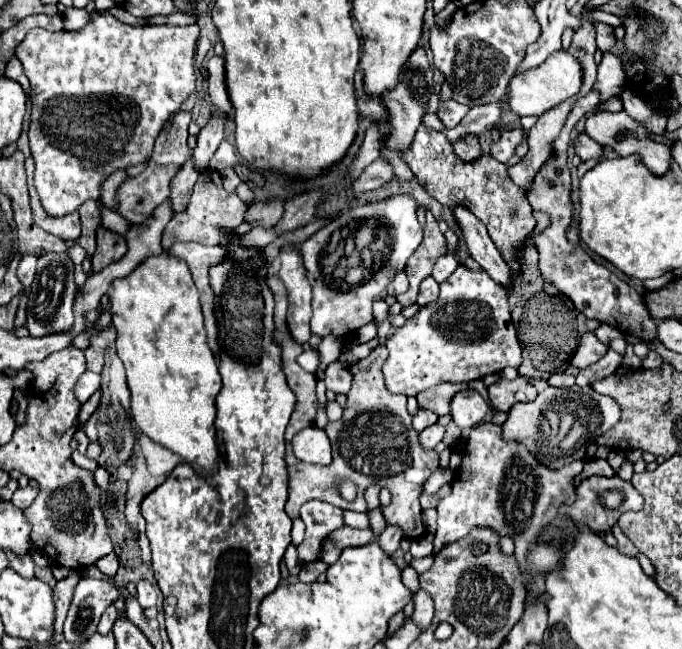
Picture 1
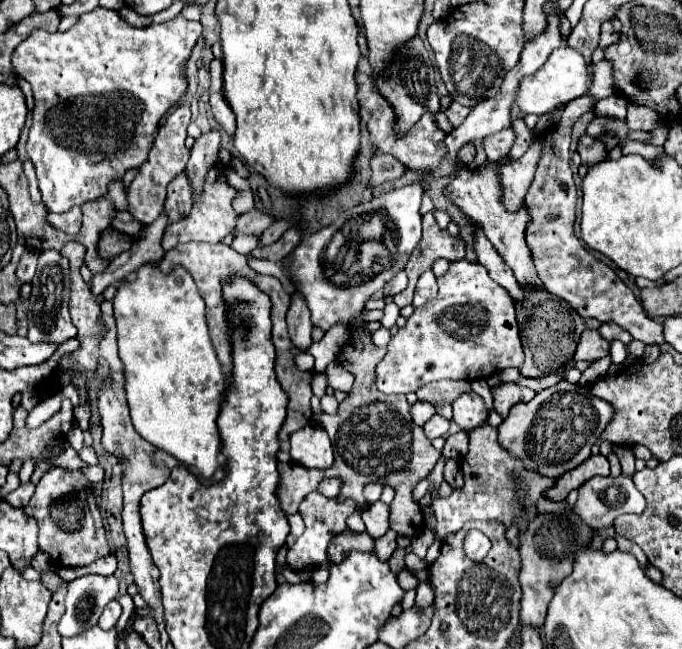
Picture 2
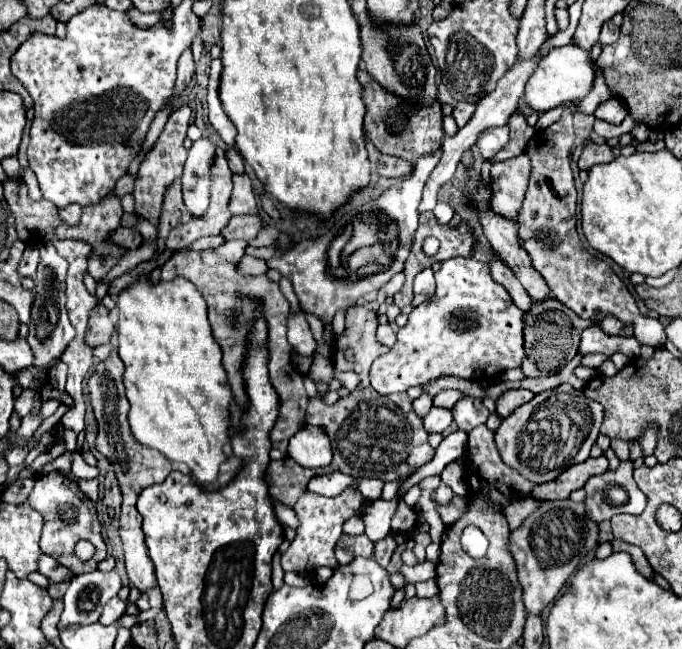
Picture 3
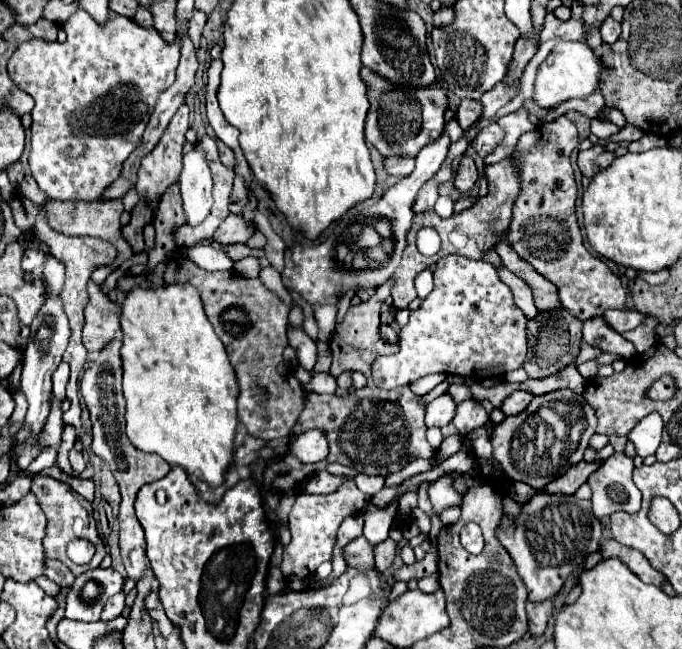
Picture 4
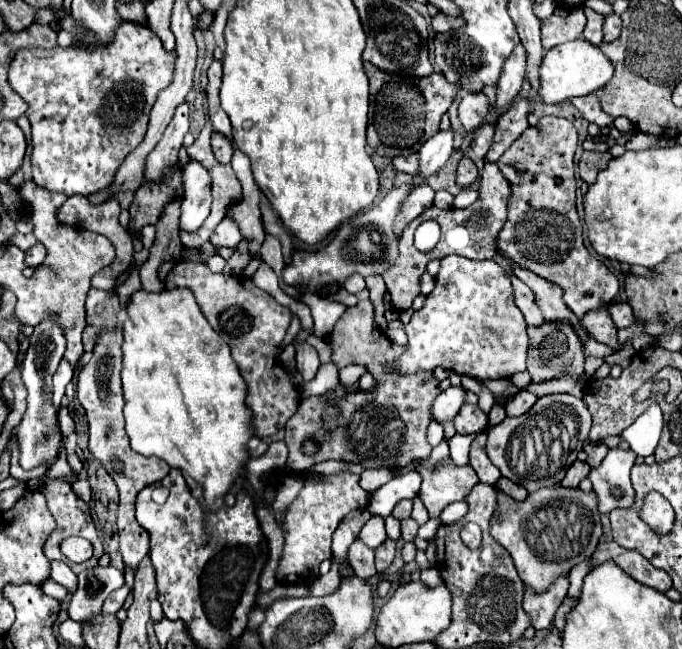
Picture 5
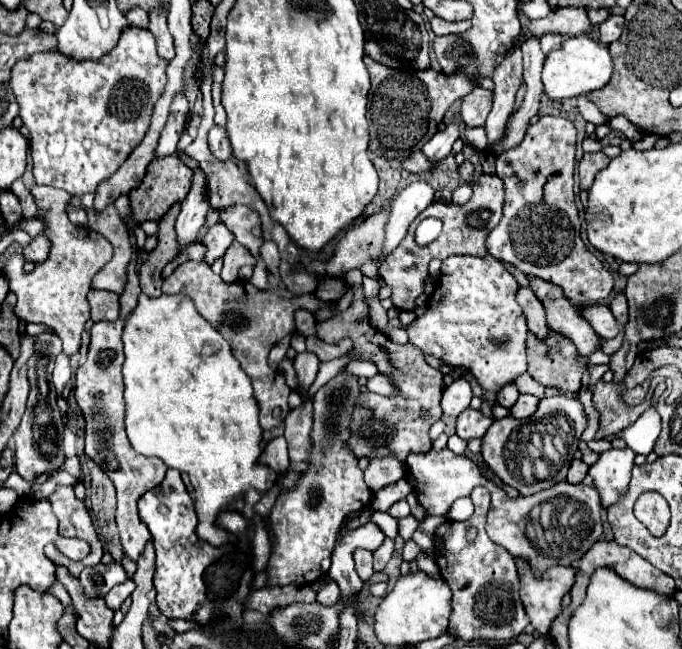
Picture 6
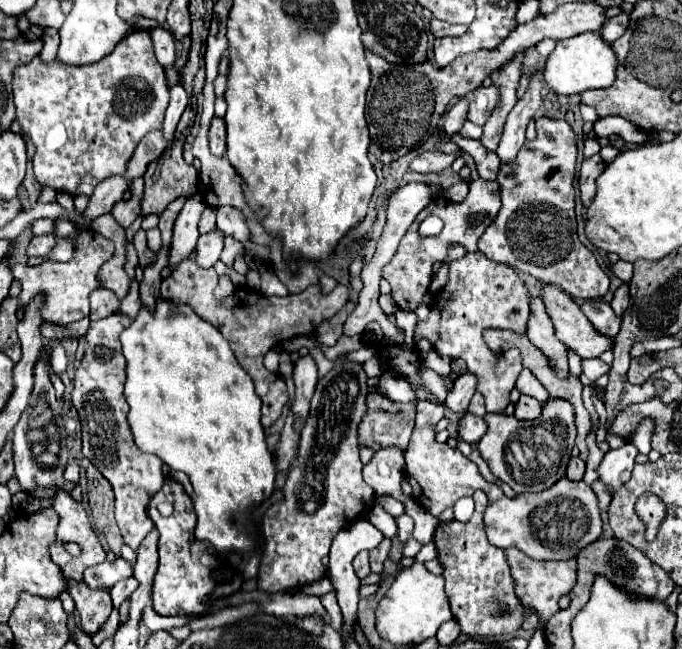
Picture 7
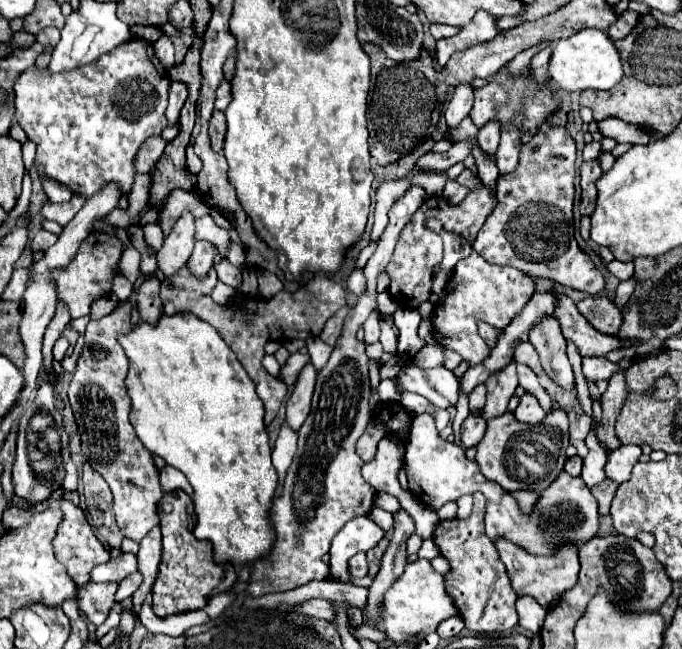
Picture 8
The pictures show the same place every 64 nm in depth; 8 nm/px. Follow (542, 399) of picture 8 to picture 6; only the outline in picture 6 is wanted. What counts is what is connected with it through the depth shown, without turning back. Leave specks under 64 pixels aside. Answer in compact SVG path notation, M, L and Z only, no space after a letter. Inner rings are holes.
M524 372L522 376L518 376L518 378L514 380L514 384L518 386L518 390L520 390L522 394L534 394L534 396L538 396L538 398L542 398L542 396L546 394L546 388L544 388L542 384L538 384L528 372Z

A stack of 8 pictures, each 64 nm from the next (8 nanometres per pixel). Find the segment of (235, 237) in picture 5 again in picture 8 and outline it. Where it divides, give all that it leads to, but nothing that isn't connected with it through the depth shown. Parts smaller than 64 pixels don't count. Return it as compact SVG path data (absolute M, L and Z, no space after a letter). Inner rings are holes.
M198 240L194 252L192 252L190 260L188 260L188 268L192 268L192 272L196 276L204 276L212 268L216 254L218 254L218 250L216 250L216 246L212 242Z

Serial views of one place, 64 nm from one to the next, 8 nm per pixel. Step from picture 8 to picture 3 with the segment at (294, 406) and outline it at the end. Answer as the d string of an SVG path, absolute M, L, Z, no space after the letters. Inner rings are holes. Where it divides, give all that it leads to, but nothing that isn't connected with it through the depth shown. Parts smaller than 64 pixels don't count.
M296 312L288 316L288 342L294 346L294 352L312 356L316 350L316 342L312 338L306 312Z

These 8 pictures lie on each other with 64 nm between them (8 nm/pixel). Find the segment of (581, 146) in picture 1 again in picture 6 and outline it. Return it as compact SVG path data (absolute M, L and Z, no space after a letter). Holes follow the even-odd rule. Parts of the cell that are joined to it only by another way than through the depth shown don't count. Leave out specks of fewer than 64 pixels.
M594 152L594 154L584 154L582 160L578 162L578 176L580 176L580 186L582 190L590 190L596 174L606 168L610 158L604 152Z

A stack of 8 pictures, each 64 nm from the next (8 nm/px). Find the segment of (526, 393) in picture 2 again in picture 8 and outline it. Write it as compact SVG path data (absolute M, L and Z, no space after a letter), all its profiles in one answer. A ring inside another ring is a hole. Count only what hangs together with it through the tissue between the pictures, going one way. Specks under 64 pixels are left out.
M524 394L524 396L520 398L520 404L518 404L514 416L516 416L520 422L526 422L526 424L538 424L538 422L546 416L546 412L542 410L542 406L538 404L538 400L536 400L534 396Z

